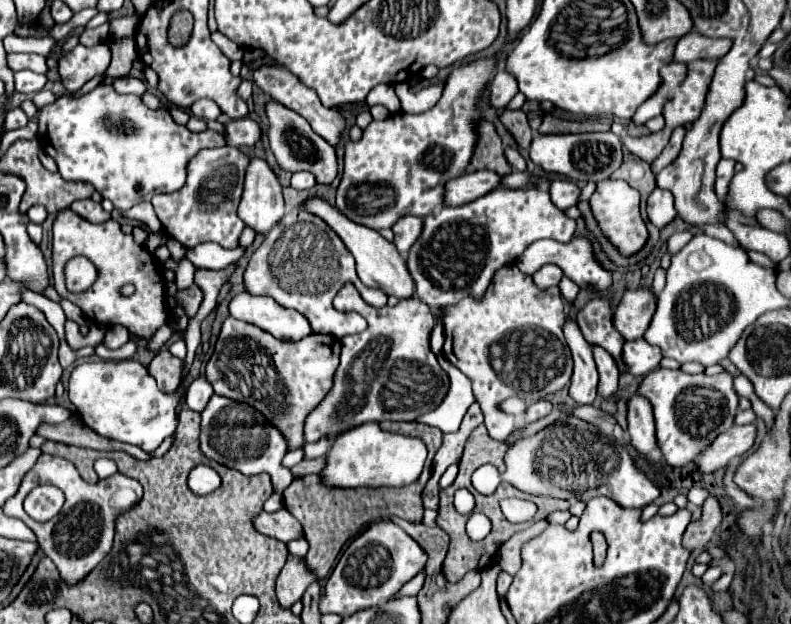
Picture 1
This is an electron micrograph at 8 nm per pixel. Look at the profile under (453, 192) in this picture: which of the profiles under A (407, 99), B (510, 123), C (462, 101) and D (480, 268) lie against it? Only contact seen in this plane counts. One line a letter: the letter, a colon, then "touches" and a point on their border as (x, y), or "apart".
A: apart
B: apart
C: touches (444, 187)
D: touches (472, 200)

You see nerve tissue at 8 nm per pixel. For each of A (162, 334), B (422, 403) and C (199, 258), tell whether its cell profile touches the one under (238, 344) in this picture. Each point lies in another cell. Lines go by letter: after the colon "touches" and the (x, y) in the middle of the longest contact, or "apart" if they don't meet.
A: apart
B: touches (325, 393)
C: apart

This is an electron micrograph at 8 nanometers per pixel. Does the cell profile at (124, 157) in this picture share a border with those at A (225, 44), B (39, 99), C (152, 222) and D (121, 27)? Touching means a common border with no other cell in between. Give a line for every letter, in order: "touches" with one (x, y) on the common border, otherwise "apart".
A: apart
B: touches (42, 106)
C: touches (134, 205)
D: apart

